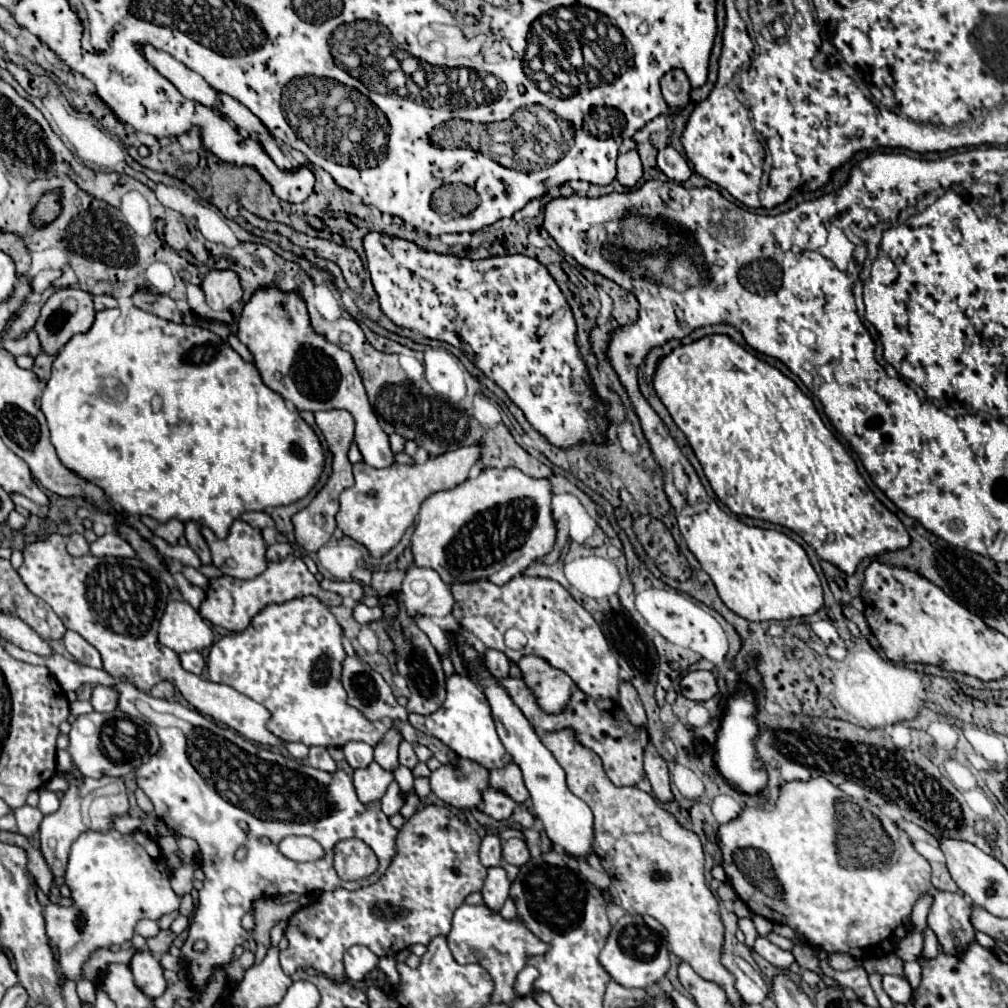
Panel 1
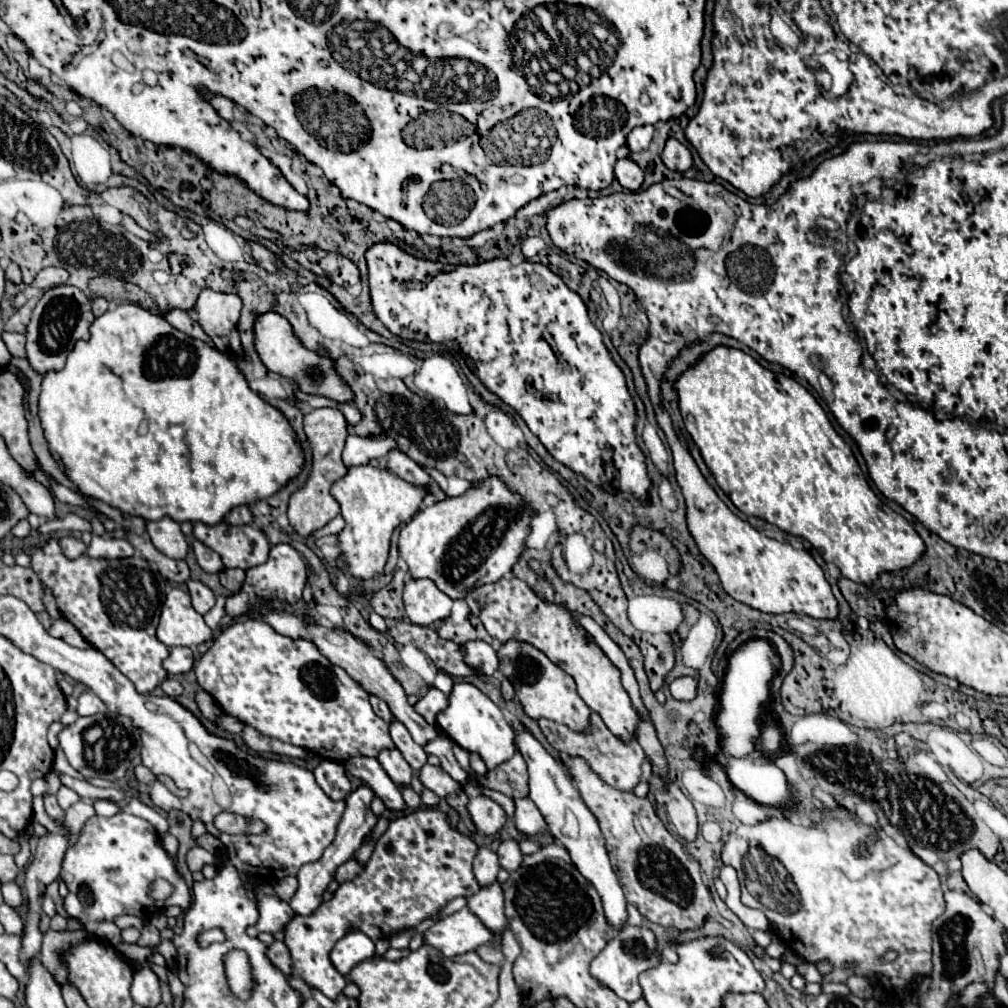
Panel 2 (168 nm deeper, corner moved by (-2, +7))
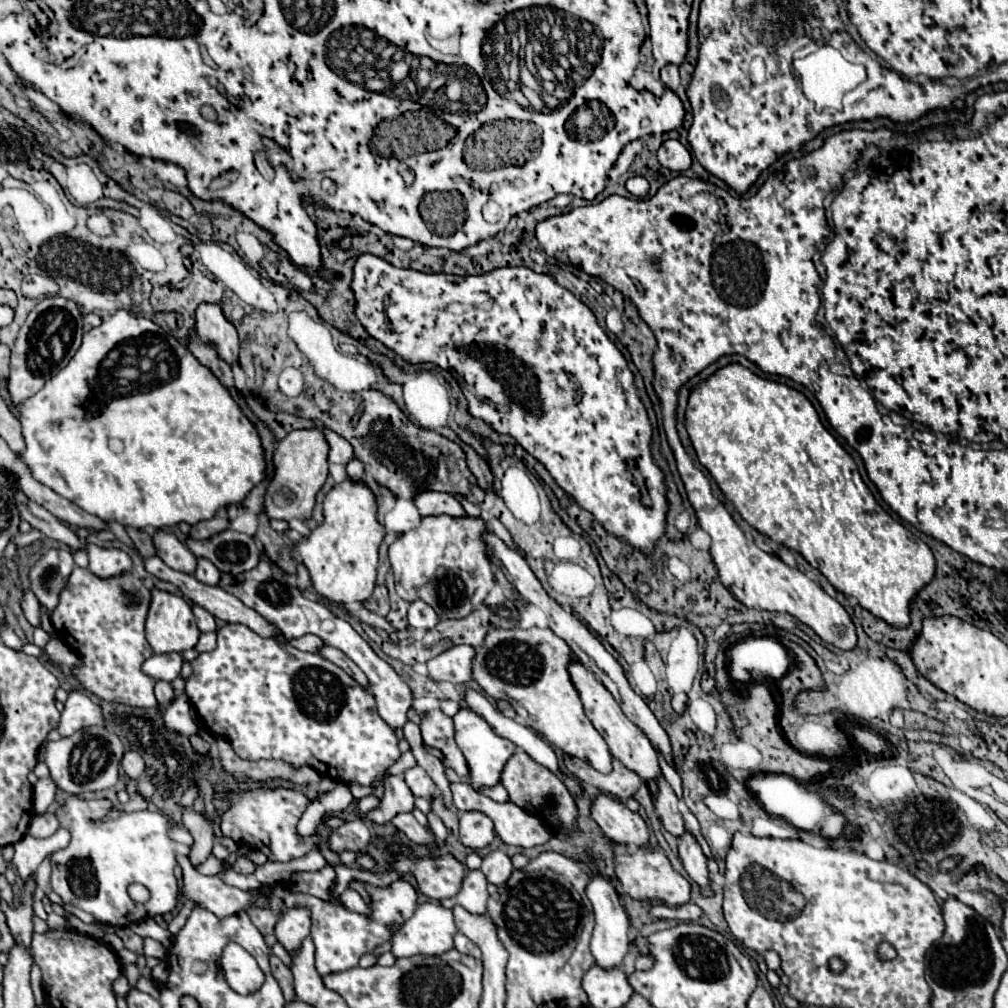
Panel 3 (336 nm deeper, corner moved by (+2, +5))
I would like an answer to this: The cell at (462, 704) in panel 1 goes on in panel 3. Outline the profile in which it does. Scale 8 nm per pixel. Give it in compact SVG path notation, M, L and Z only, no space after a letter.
M462 705L460 711L454 715L454 727L456 727L456 733L454 733L456 745L464 753L466 761L468 761L468 769L472 773L470 775L470 785L474 789L478 789L480 785L496 785L500 781L502 767L508 761L508 757L514 753L516 745L512 741L496 735L492 731L492 727L486 723L486 719L482 715L478 715L476 711L468 709L466 705Z

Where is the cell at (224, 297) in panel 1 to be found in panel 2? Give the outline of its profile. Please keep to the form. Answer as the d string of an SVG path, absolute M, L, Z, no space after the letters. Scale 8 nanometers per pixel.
M204 289L196 301L198 323L208 335L228 337L240 319L242 301L234 293L216 293Z

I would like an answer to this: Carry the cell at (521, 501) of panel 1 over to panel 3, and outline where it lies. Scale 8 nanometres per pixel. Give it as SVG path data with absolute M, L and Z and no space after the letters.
M470 515L422 517L422 523L416 529L402 533L390 545L390 563L396 577L396 593L406 601L424 599L426 603L430 603L430 607L438 611L440 619L466 617L470 611L474 611L478 605L484 603L486 595L496 583L492 573L492 561L488 559L488 545L484 541L486 533L490 533L490 529L482 517L470 517Z

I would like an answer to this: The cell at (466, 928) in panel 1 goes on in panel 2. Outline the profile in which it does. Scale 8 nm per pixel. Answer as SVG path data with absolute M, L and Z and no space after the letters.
M466 907L438 919L428 931L422 933L424 945L438 949L446 957L474 951L478 945L490 945L496 939Z

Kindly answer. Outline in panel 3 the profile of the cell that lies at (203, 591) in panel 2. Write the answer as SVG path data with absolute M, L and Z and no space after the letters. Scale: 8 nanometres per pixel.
M192 605L192 611L194 611L194 615L196 615L198 629L200 629L202 633L206 633L206 631L216 631L214 615L210 615L204 607L198 607L198 605Z

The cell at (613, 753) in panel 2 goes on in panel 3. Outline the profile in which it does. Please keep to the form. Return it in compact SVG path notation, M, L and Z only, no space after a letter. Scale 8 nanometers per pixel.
M568 755L564 757L564 763L566 763L564 767L580 781L590 783L590 785L598 787L600 791L620 797L620 799L632 797L638 791L638 787L642 785L642 779L634 771L624 767L616 757L612 757L612 771L606 775L596 771L594 767L590 767L590 763L586 763L578 757L576 757L576 765L574 765L574 757L568 757Z

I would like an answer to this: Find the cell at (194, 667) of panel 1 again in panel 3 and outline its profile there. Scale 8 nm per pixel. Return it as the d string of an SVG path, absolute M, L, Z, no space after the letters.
M166 653L166 655L152 655L144 665L142 671L154 679L174 681L182 669L182 655L180 653Z

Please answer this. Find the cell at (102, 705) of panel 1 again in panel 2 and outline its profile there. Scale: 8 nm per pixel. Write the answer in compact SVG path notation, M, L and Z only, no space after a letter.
M84 691L80 697L78 697L78 707L76 707L76 713L82 715L82 717L88 717L88 715L94 715L94 713L106 713L106 705L90 691Z

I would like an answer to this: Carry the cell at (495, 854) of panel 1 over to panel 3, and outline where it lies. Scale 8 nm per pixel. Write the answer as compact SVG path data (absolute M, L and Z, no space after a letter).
M474 869L474 871L470 871L464 877L462 891L456 897L442 899L440 905L442 907L462 905L470 913L478 913L480 915L480 913L486 913L486 901L488 901L488 881L486 881L486 875L480 869Z

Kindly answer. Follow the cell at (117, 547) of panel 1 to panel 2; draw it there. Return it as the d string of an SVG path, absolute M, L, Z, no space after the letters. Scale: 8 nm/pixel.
M94 535L86 555L94 559L122 559L122 557L132 557L134 547L124 539L104 539Z

